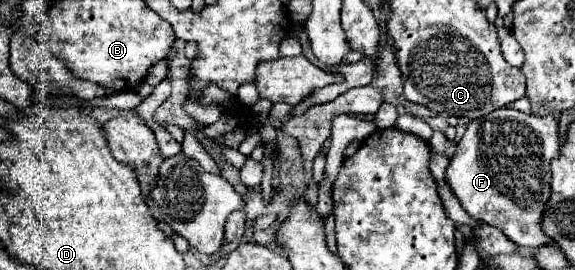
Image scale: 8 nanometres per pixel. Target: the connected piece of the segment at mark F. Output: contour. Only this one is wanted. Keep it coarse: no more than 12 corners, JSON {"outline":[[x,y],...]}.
{"outline":[[553,114],[467,124],[445,182],[517,246],[541,228],[559,156]]}

